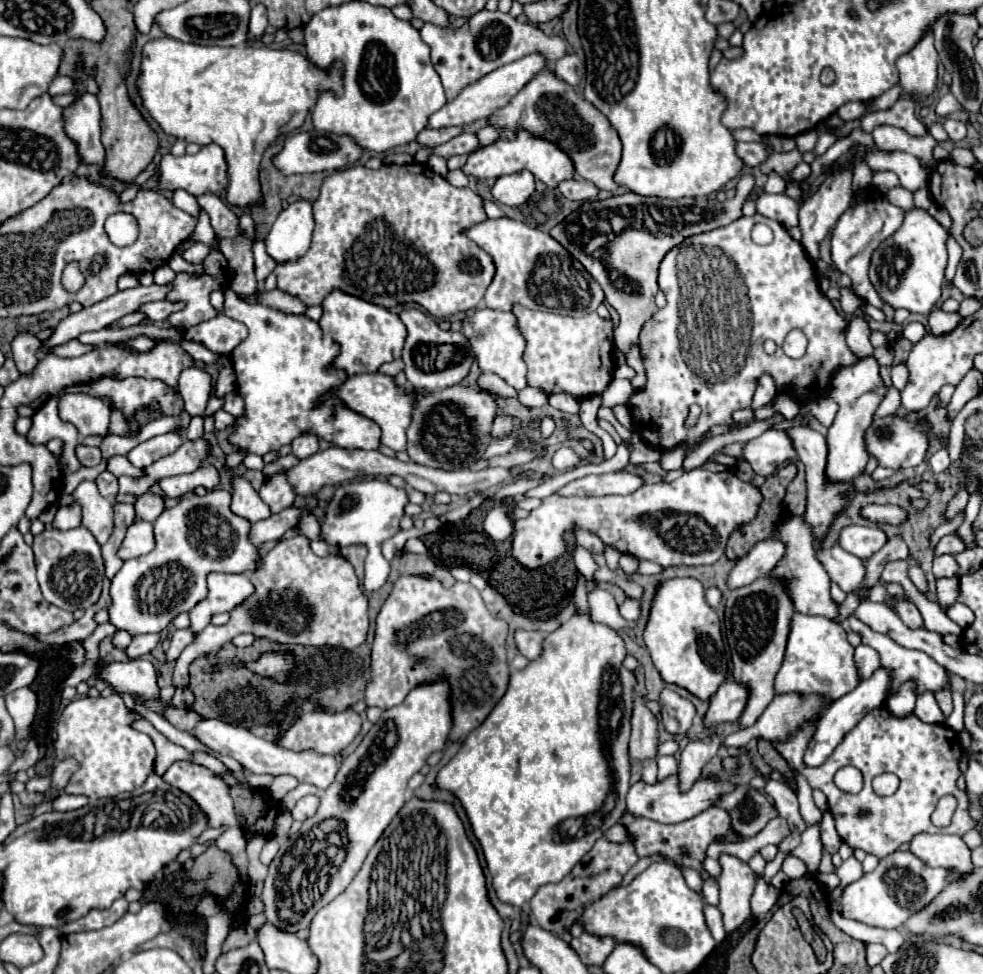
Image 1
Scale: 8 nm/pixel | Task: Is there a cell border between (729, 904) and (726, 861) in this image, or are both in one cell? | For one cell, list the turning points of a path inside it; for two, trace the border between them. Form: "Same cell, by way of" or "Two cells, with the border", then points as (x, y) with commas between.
Same cell, by way of (728, 883)

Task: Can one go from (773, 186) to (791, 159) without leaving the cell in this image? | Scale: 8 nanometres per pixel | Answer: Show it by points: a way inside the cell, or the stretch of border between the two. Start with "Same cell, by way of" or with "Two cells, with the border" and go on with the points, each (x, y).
Two cells, with the border (767, 175), (770, 175), (770, 172), (777, 172), (778, 174), (780, 174), (780, 176), (782, 176), (782, 178), (784, 178), (784, 180), (787, 181)

